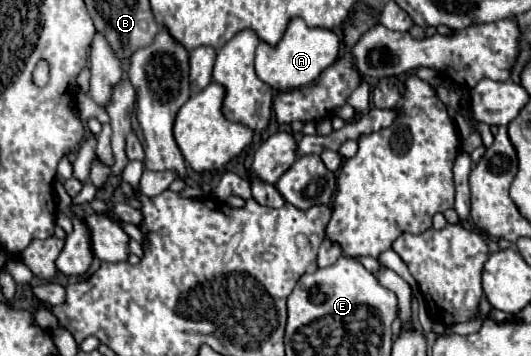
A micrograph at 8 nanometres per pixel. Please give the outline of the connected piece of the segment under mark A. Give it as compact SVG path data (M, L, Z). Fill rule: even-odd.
M293 19L277 47L259 43L255 57L257 77L275 91L291 91L313 85L317 77L339 57L339 37L329 29L311 29L303 19Z

